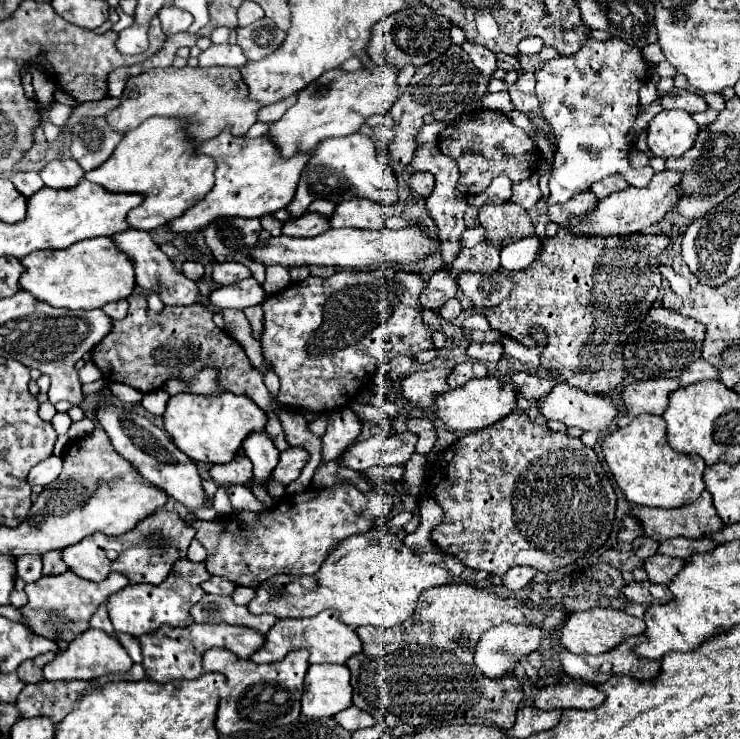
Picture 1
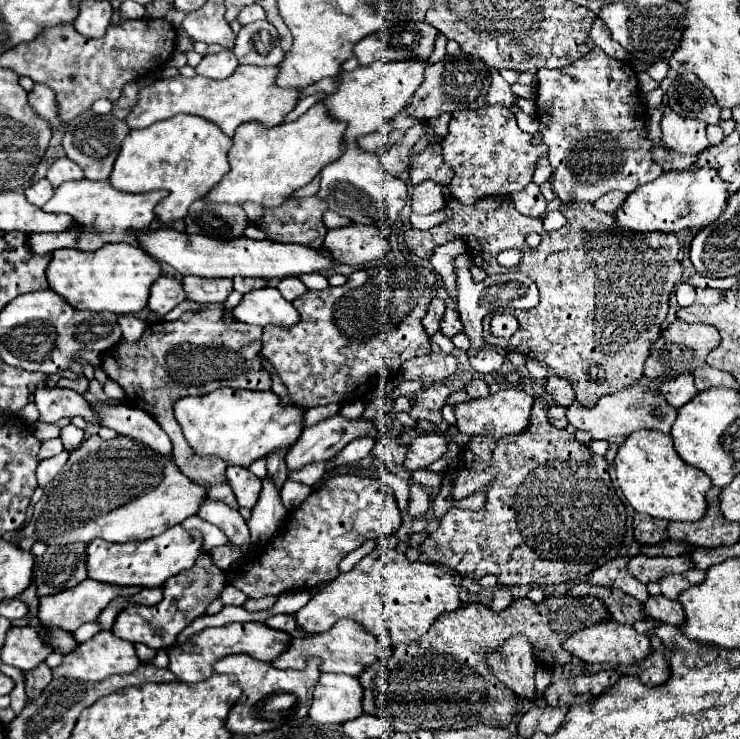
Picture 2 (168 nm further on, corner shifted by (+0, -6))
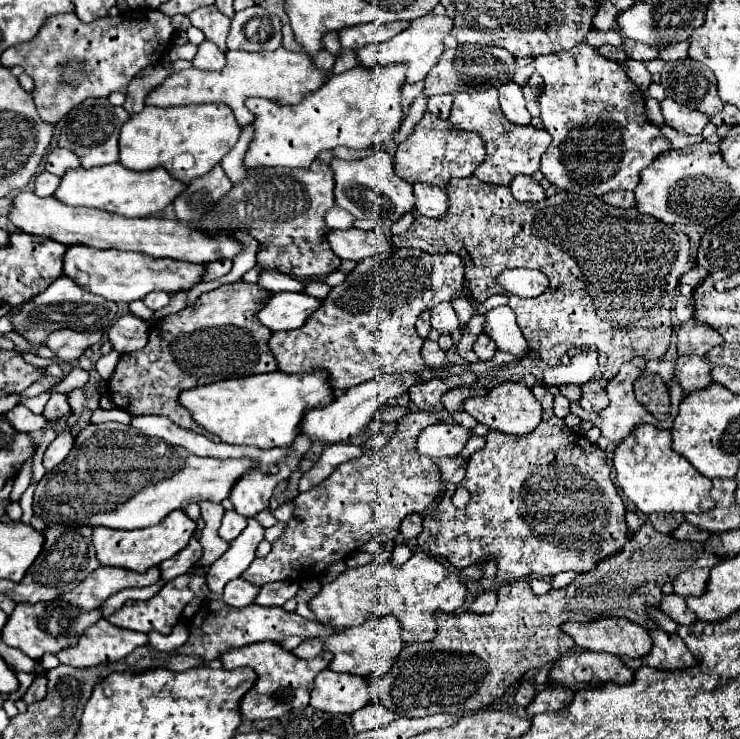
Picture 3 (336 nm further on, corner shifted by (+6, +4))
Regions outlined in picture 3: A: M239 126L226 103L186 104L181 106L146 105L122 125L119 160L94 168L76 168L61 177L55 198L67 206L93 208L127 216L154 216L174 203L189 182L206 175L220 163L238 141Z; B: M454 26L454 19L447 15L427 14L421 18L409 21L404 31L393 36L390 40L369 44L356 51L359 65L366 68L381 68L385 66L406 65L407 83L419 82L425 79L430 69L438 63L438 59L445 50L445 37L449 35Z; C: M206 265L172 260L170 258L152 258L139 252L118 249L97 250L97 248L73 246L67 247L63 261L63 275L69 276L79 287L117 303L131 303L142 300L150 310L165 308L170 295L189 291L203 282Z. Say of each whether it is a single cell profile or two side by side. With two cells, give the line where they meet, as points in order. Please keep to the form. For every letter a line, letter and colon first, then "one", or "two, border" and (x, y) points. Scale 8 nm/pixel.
A: two, border (116, 161), (138, 171), (163, 166), (172, 175), (188, 183)
B: one
C: two, border (169, 295), (165, 291), (155, 290), (150, 291), (142, 300)

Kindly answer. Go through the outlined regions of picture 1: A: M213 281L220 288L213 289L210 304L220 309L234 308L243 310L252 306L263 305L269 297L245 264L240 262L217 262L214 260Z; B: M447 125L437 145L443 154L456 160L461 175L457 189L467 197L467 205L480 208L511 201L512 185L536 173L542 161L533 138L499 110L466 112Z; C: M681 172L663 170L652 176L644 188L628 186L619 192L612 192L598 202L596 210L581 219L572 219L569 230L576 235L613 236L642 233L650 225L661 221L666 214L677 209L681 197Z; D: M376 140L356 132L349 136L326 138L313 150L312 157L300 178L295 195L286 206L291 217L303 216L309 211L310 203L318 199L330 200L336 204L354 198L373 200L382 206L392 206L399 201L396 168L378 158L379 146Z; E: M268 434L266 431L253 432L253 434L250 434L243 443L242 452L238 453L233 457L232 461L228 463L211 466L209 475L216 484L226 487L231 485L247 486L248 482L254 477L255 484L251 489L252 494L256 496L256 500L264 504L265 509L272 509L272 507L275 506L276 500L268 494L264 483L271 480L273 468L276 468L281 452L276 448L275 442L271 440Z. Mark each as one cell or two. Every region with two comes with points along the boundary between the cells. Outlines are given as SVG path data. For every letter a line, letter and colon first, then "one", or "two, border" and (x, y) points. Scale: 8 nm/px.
A: two, border (251, 277), (245, 277), (228, 285), (220, 285)
B: two, border (513, 183), (504, 174), (500, 173), (484, 189), (477, 193), (469, 193), (466, 196)
C: one
D: one
E: two, border (241, 452), (251, 461), (253, 476)

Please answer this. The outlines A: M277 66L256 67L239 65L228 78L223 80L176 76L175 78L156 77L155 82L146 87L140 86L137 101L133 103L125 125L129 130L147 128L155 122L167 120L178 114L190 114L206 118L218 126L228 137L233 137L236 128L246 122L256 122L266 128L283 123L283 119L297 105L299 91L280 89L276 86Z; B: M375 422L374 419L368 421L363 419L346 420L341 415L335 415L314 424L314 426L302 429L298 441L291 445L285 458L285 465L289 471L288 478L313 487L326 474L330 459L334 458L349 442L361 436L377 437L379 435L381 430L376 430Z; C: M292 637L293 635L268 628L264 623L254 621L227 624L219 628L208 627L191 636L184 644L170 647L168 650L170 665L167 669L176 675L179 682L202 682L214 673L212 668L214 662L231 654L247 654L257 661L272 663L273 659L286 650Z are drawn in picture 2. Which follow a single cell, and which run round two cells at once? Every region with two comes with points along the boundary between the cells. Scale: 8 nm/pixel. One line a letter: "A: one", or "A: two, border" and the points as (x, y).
A: one
B: two, border (328, 461), (315, 461), (296, 472), (289, 473)
C: one

